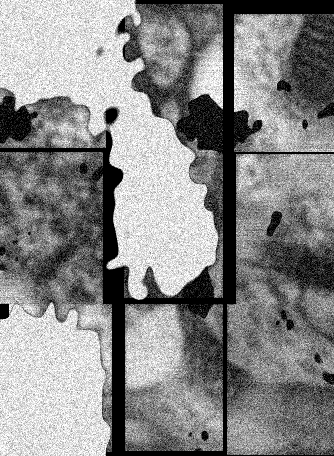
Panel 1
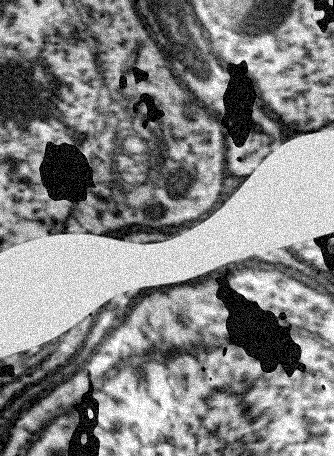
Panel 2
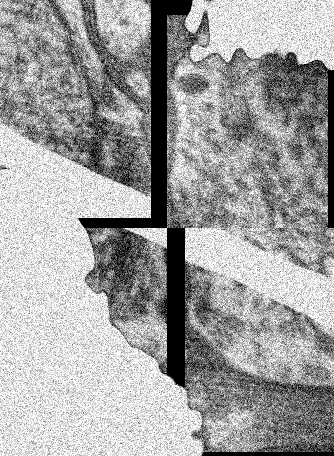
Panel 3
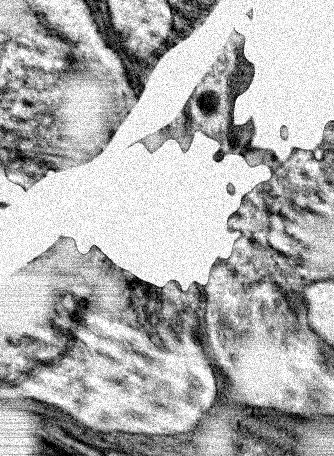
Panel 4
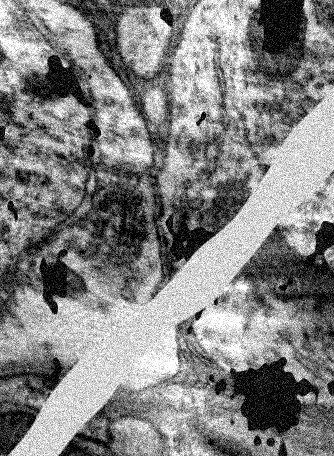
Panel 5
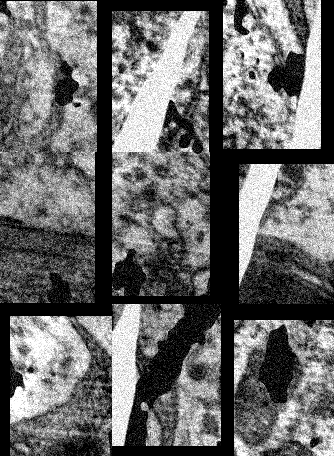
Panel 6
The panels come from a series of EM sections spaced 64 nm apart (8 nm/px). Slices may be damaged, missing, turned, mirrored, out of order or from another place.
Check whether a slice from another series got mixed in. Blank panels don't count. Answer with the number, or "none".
2

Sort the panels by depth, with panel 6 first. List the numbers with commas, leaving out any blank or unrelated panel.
6, 4, 3, 1, 5

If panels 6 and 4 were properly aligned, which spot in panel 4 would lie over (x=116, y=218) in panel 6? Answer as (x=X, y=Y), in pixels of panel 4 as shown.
(x=246, y=241)

